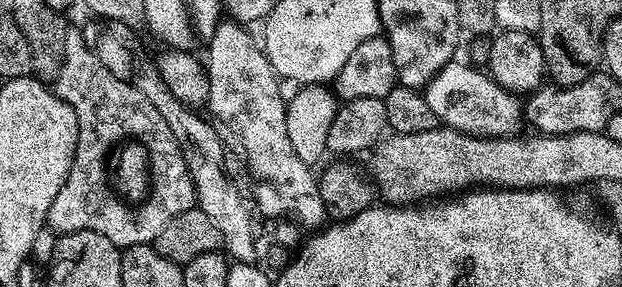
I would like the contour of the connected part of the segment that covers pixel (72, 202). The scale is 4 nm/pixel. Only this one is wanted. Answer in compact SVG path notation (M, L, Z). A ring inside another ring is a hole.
M69 27L66 34L66 58L54 82L54 91L58 98L62 98L62 102L72 107L78 118L78 146L70 174L48 211L46 224L49 229L56 234L94 231L110 238L123 250L139 244L152 244L158 234L162 234L162 226L170 222L170 218L197 207L190 170L166 118L162 118L162 114L158 114L155 106L138 94L134 86L114 78L114 74L102 66L79 27ZM124 141L144 145L150 161L150 172L154 177L150 195L137 207L141 208L133 216L120 205L121 197L114 191L109 173L108 176L104 173L104 159L108 151L110 156L113 149Z

